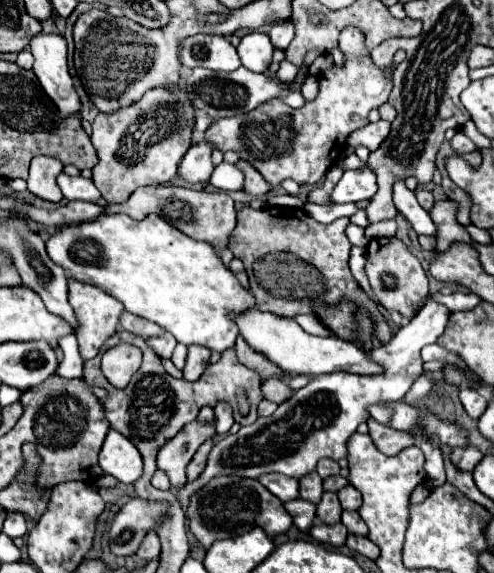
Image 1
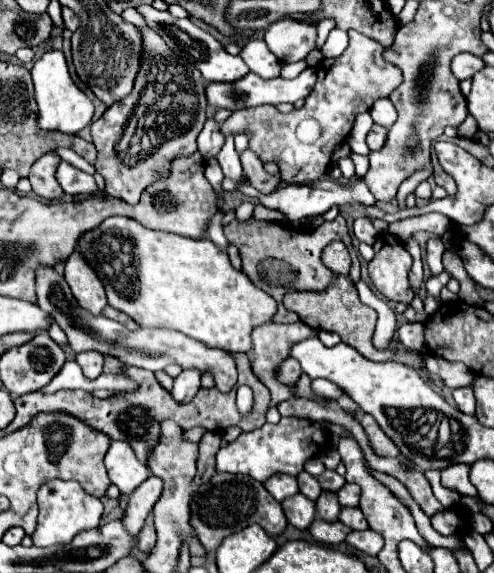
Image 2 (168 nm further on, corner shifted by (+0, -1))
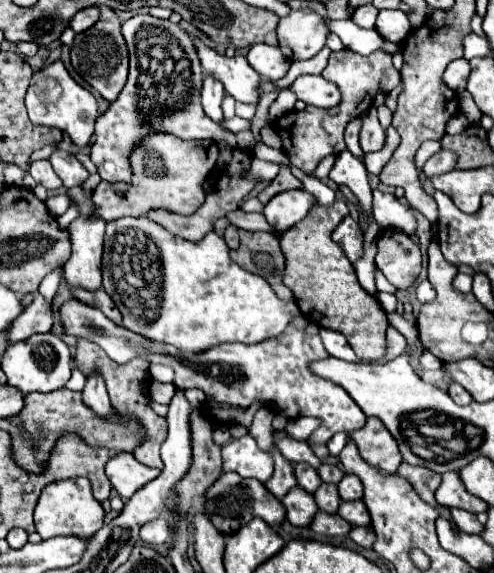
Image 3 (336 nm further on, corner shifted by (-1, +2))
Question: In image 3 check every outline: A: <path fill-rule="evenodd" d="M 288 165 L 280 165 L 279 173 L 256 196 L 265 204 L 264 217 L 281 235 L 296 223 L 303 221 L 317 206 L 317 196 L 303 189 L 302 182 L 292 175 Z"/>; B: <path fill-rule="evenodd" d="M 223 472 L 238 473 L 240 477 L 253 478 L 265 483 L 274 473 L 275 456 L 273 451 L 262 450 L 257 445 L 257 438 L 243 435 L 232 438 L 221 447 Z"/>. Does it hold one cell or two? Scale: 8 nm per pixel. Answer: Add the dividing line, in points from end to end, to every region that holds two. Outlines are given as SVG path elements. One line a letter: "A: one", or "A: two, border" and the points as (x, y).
A: two, border (302, 188), (282, 190), (265, 204)
B: one

